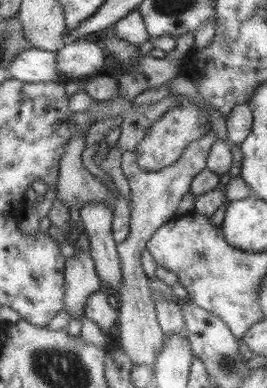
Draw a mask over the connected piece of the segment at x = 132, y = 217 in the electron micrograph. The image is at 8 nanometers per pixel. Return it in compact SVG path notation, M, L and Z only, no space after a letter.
M210 128L206 134L196 138L195 142L186 145L184 151L170 166L162 167L158 171L140 169L136 163L134 152L121 151L120 167L130 189L129 221L130 232L123 243L118 243L116 250L120 259L122 286L115 295L118 298L118 317L115 328L116 337L120 339L120 349L126 353L133 366L143 366L153 369L158 353L162 349L165 335L156 319L151 291L148 287L146 275L143 273L141 256L146 251L146 243L170 218L175 217L178 202L184 193L190 189L192 178L205 168L206 157L210 147L216 141L216 135Z

